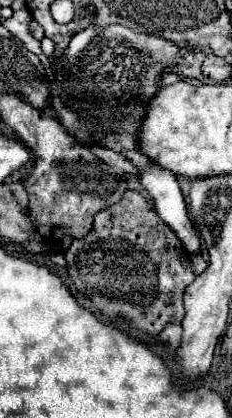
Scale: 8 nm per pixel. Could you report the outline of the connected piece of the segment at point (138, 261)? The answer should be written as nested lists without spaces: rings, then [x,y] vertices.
[[[126,190],[120,202],[98,212],[88,236],[72,240],[70,248],[64,252],[64,258],[74,286],[86,294],[102,314],[110,318],[124,318],[134,324],[134,328],[152,336],[160,334],[168,322],[180,322],[184,318],[182,296],[186,286],[194,280],[190,256],[186,250],[182,250],[178,236],[158,218],[152,202],[142,192]]]

